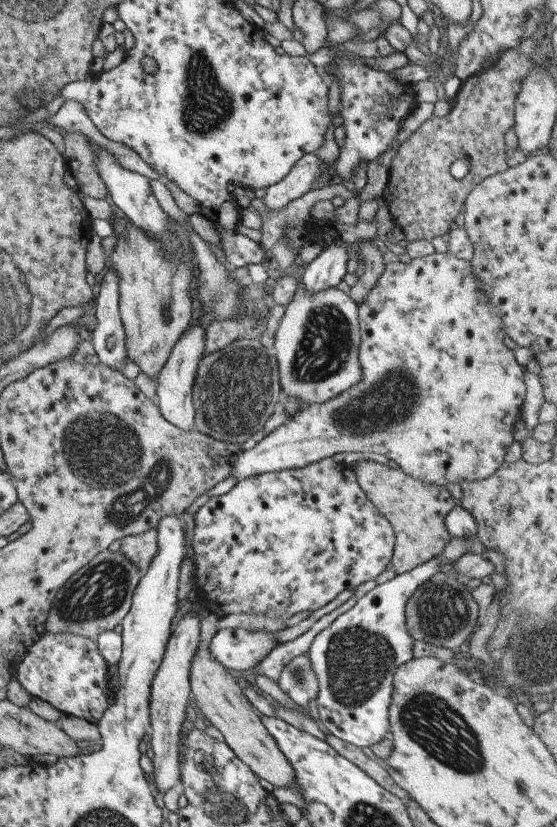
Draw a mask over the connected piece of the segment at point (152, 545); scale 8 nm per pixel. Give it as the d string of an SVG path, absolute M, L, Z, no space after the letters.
M148 530L146 534L121 538L121 551L141 573L146 572L158 552L157 530Z

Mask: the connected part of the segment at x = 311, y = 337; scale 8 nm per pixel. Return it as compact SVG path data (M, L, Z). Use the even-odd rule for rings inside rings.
M302 280L296 282L296 292L292 302L286 307L278 330L275 333L274 354L279 362L279 381L285 398L298 398L305 407L324 404L334 396L346 392L362 380L359 361L360 327L358 305L349 294L332 287L320 292L305 292Z

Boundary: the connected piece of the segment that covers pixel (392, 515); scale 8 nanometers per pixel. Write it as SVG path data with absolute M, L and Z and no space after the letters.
M358 462L353 466L358 484L370 498L370 502L386 517L396 534L396 546L392 555L391 566L399 575L438 557L444 546L452 539L446 530L446 516L458 504L445 486L426 484L412 478L400 467L389 468L387 465L373 462Z

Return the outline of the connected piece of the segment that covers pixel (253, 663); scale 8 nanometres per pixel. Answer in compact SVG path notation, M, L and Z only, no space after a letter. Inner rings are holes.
M230 628L217 631L210 642L210 652L222 666L244 672L258 669L260 662L277 646L280 642L274 632Z

